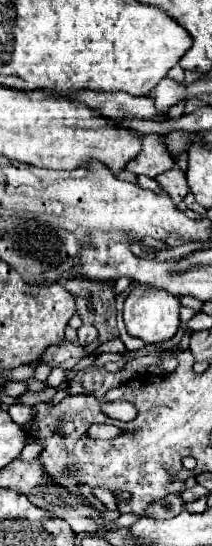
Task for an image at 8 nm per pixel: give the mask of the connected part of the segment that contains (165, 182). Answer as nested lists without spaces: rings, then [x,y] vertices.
[[[173,166],[171,170],[159,174],[155,180],[157,180],[159,186],[171,196],[171,200],[173,200],[175,204],[179,204],[179,202],[189,194],[189,186],[187,186],[185,172],[183,172],[179,166]]]

